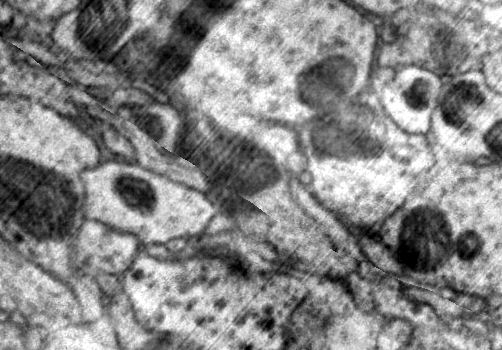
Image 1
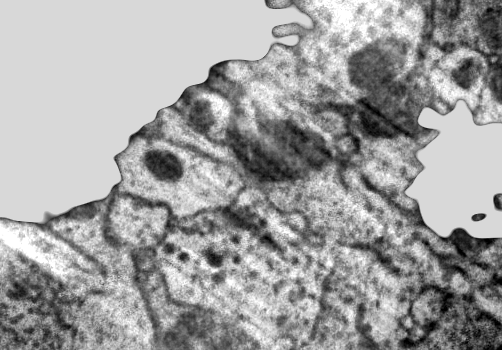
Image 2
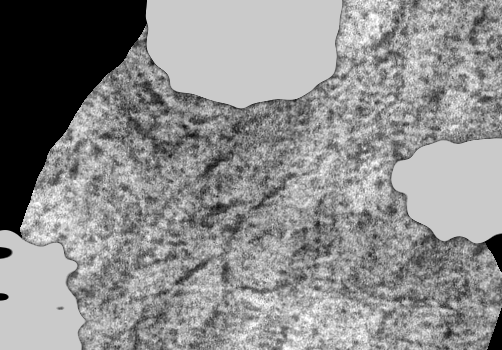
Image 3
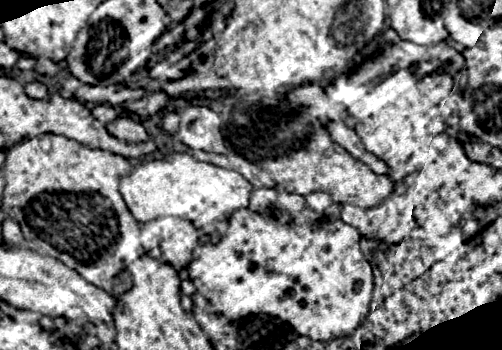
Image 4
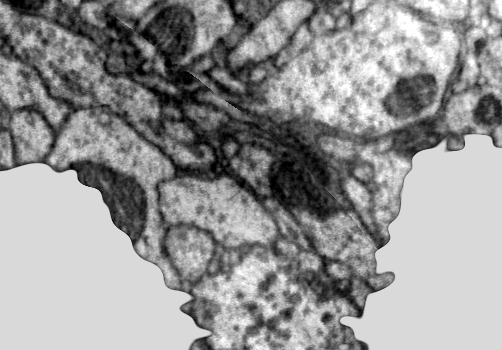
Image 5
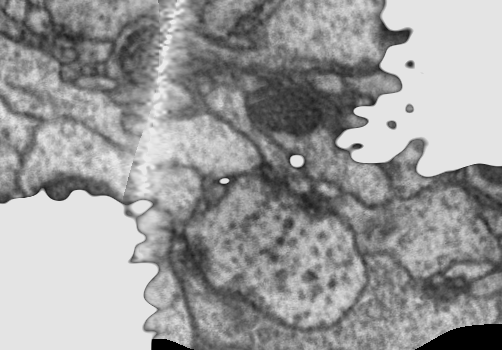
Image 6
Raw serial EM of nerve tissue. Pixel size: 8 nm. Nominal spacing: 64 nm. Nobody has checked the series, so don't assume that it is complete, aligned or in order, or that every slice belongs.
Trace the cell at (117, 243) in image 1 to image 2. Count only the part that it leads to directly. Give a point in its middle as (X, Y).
(130, 222)

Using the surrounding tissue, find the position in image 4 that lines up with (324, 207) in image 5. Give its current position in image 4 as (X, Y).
(282, 148)

